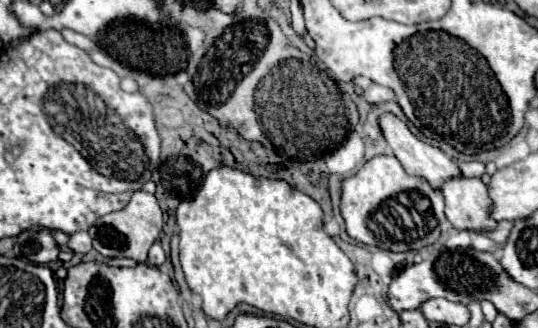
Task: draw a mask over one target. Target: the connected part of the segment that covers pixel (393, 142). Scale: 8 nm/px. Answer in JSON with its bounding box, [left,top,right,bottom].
[378,112,460,188]

